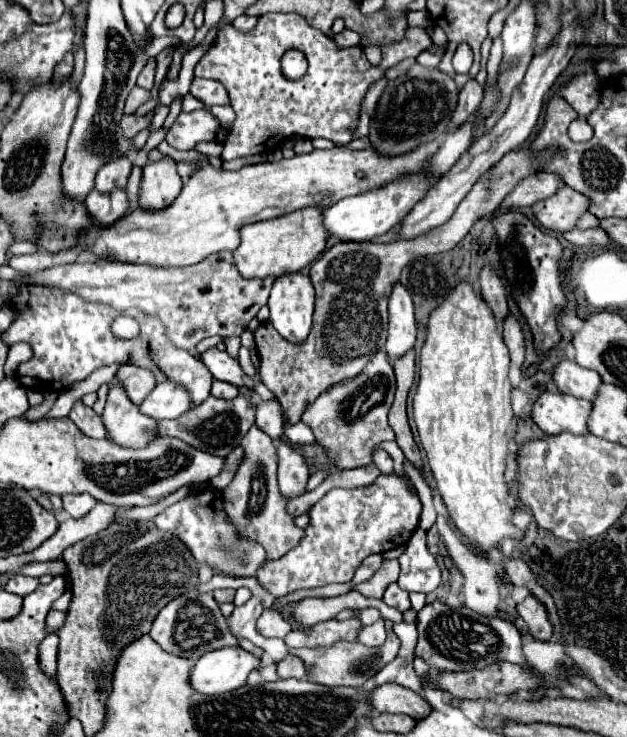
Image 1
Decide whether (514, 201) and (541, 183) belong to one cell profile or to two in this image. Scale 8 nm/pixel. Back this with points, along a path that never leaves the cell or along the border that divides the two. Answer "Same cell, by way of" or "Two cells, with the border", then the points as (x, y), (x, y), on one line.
Same cell, by way of (528, 189)

